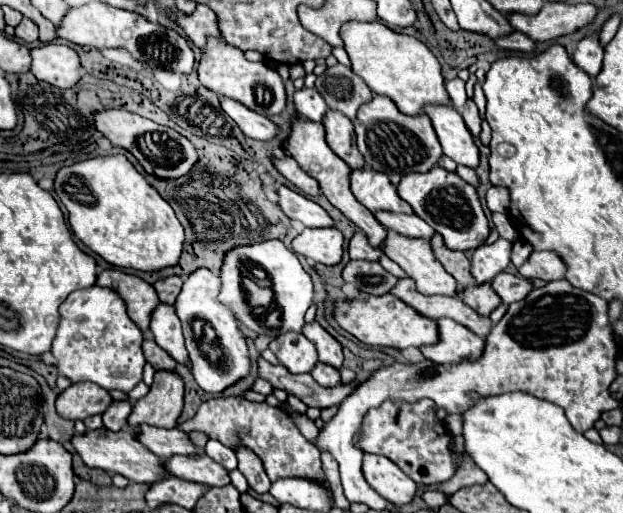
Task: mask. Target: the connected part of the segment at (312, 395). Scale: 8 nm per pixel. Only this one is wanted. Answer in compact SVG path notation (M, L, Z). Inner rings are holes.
M259 359L259 377L273 383L277 389L283 389L289 395L299 397L307 407L327 409L337 407L363 379L353 379L351 383L339 383L335 387L319 385L309 373L293 375L283 365L271 365L265 359Z

